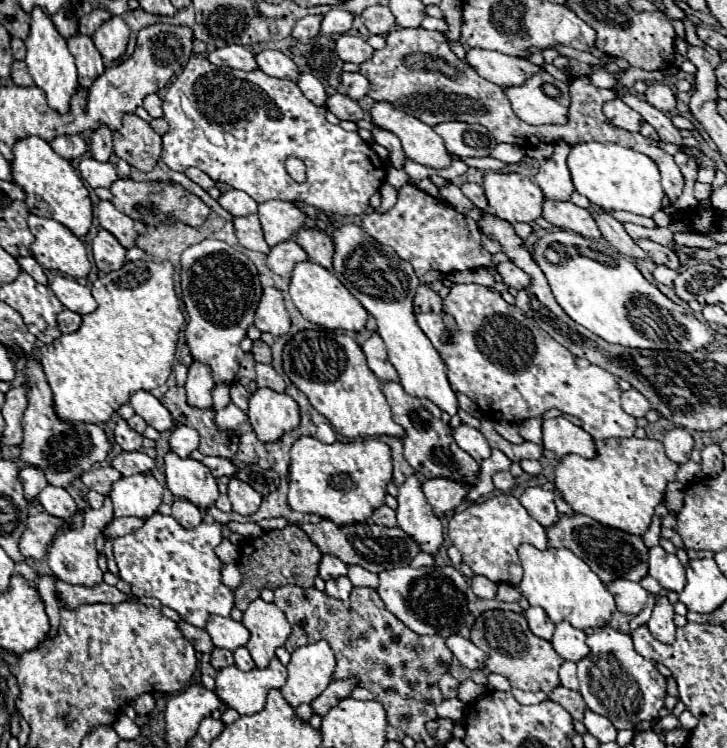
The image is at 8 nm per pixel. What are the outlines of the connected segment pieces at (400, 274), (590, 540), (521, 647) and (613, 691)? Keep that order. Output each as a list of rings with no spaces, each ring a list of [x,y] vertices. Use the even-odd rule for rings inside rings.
[[[352,223],[334,231],[334,245],[336,245],[334,275],[376,319],[378,335],[386,343],[388,359],[396,367],[404,391],[412,397],[430,399],[436,407],[440,407],[448,415],[456,415],[458,399],[448,383],[446,377],[448,369],[444,367],[440,353],[432,347],[430,339],[424,335],[424,331],[420,331],[414,319],[412,299],[420,281],[412,265],[402,261],[392,247],[386,247],[376,239],[368,237],[358,225]]]
[[[560,515],[558,523],[550,529],[548,533],[548,545],[560,549],[570,549],[574,555],[584,559],[588,567],[604,581],[610,583],[614,579],[630,579],[630,581],[640,581],[648,573],[648,547],[644,545],[642,537],[624,533],[620,529],[606,527],[586,515]]]
[[[512,611],[482,613],[470,631],[470,641],[486,653],[486,669],[490,673],[504,675],[516,689],[548,693],[560,685],[558,669],[560,663],[564,663],[564,659],[554,651],[554,647],[548,641],[534,635],[528,629],[526,619],[518,613]]]
[[[606,625],[592,633],[586,643],[590,647],[590,655],[578,661],[578,681],[582,685],[586,707],[610,719],[618,731],[636,729],[642,721],[658,719],[658,711],[664,707],[666,679],[658,673],[652,661],[646,661],[636,653],[630,635]]]

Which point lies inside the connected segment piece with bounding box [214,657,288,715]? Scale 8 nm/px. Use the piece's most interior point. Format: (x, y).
(244, 691)

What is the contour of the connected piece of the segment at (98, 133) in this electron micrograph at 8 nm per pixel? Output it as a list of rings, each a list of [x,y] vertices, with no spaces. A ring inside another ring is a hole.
[[[100,127],[90,135],[90,153],[96,161],[108,161],[112,155],[112,131],[108,127]]]

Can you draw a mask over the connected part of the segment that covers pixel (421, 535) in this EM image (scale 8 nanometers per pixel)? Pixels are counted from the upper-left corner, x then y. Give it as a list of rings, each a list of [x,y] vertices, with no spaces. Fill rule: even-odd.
[[[410,475],[400,487],[400,495],[396,499],[398,527],[416,539],[420,551],[434,557],[444,541],[444,533],[440,519],[432,513],[432,507],[422,493],[420,479],[416,475]]]

